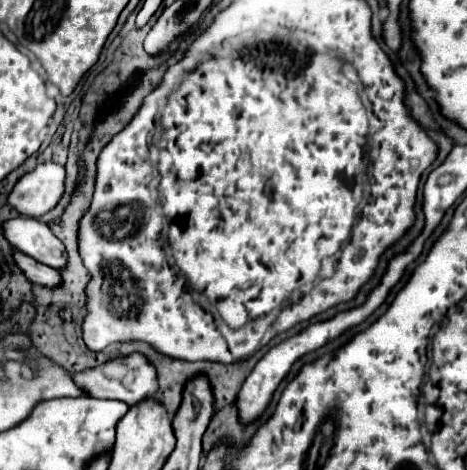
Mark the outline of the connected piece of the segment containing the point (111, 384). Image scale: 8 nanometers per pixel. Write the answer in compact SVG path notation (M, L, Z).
M131 353L125 357L111 359L99 367L93 367L91 371L79 371L73 373L73 381L77 387L81 387L89 397L99 397L99 399L119 399L127 403L129 407L137 405L141 399L151 397L157 391L157 375L155 367L147 363L147 357L141 353Z

